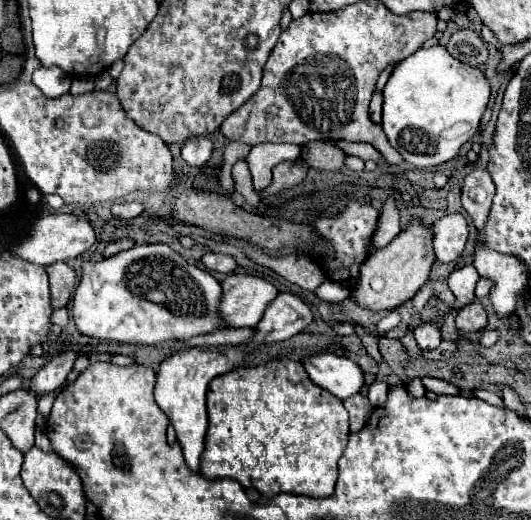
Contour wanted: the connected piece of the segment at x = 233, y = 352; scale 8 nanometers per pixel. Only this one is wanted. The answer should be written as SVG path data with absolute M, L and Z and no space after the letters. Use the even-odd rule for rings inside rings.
M190 347L184 351L178 351L170 357L166 357L160 363L160 369L156 373L156 387L154 387L154 397L160 409L168 415L170 423L176 429L178 441L184 451L184 459L192 471L198 471L200 465L200 455L204 451L204 437L208 429L208 417L206 417L206 389L208 383L224 375L236 365L240 365L246 357L246 351L240 347L220 347L214 351L200 349L200 347Z

